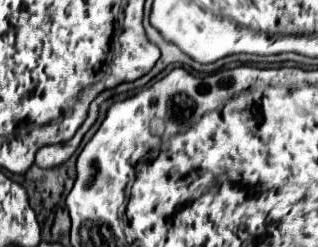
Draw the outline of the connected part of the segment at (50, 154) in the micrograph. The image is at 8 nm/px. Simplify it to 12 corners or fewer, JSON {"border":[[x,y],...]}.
{"border":[[83,132],[69,142],[43,146],[35,156],[39,168],[63,164],[81,144]]}

